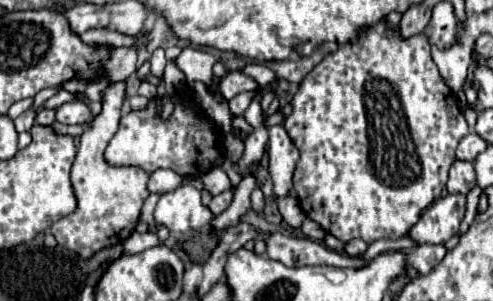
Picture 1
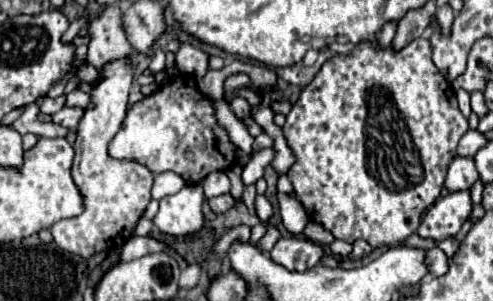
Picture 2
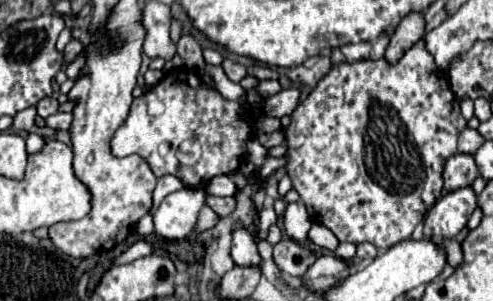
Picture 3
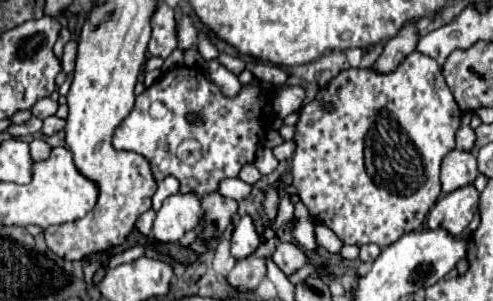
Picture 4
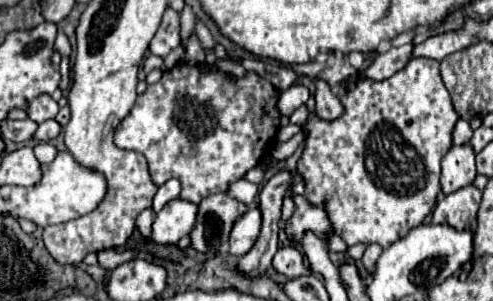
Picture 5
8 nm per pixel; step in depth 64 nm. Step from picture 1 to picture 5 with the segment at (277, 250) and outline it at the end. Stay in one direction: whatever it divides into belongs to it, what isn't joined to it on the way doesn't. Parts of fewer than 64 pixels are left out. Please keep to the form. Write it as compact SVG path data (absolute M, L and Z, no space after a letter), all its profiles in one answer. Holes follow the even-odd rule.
M284 246L278 248L276 256L274 256L274 270L284 274L286 278L296 278L296 276L304 276L308 274L308 268L304 266L304 256L298 248L294 246Z

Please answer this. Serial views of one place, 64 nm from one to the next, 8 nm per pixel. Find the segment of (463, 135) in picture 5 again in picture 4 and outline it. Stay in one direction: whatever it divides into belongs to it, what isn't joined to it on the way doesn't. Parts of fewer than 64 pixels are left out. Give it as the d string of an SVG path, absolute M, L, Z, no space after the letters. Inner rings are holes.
M466 112L464 114L464 118L462 118L462 126L460 126L460 130L456 132L456 148L460 148L460 150L472 150L474 148L474 144L476 144L476 132L470 128L470 112Z

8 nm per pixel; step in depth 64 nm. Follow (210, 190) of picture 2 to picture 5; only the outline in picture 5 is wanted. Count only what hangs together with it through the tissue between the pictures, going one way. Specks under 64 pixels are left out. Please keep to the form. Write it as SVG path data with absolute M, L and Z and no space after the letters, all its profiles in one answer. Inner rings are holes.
M236 180L236 184L232 184L232 188L228 188L228 194L232 198L236 198L238 202L250 204L254 200L254 196L258 194L258 186L248 180Z

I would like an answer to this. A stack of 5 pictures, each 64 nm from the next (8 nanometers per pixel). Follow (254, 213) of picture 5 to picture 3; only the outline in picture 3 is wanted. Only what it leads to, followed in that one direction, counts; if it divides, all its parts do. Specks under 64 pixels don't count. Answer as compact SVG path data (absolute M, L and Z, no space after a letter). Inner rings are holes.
M238 228L232 236L232 260L236 266L248 268L248 266L262 266L262 258L258 254L256 242L246 228Z

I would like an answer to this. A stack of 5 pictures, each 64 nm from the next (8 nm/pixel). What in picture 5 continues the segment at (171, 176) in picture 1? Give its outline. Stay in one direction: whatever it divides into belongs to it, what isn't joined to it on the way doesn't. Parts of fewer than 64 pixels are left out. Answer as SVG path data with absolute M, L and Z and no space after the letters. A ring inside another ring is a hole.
M172 178L172 180L168 180L166 184L162 184L158 188L158 192L154 196L154 204L152 204L154 212L160 212L166 202L170 202L170 200L174 200L178 196L180 196L180 182L176 178Z

